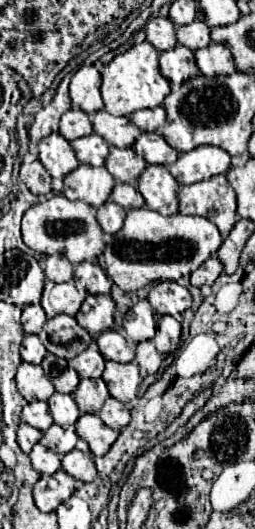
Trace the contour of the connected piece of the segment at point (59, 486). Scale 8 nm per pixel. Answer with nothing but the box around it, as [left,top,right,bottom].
[33,469,75,513]

